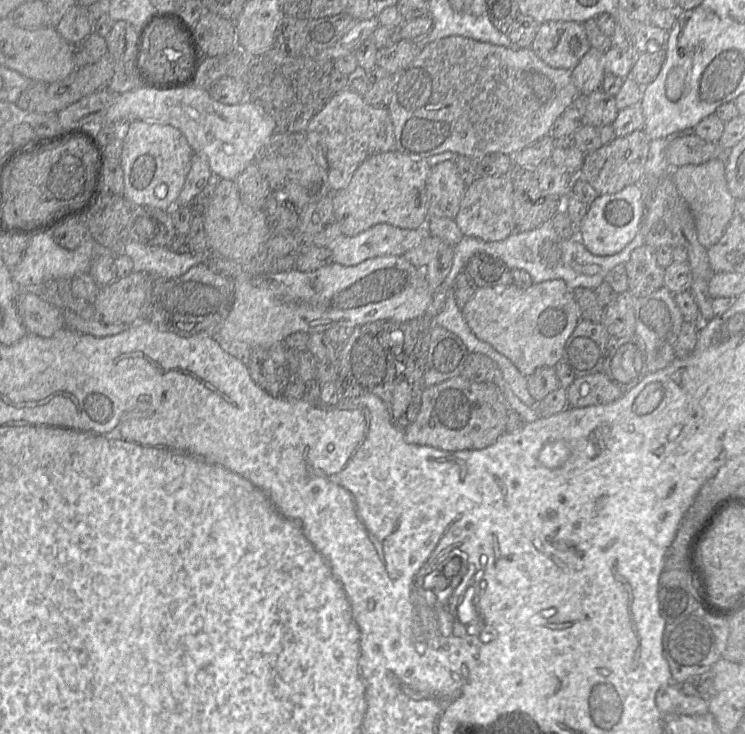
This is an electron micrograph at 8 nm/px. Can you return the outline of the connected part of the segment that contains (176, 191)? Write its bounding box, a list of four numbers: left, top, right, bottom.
[120,119,193,211]

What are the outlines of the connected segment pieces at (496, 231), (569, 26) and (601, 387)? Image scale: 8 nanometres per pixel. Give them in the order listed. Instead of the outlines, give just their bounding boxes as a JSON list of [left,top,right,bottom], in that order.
[[455,174,515,242],[530,21,591,70],[566,371,624,408]]

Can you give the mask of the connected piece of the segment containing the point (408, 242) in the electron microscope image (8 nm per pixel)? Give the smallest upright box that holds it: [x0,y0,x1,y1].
[329,224,428,266]

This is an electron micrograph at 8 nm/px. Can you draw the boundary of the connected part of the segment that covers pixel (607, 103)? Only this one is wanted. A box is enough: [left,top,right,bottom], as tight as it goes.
[582,89,618,127]

